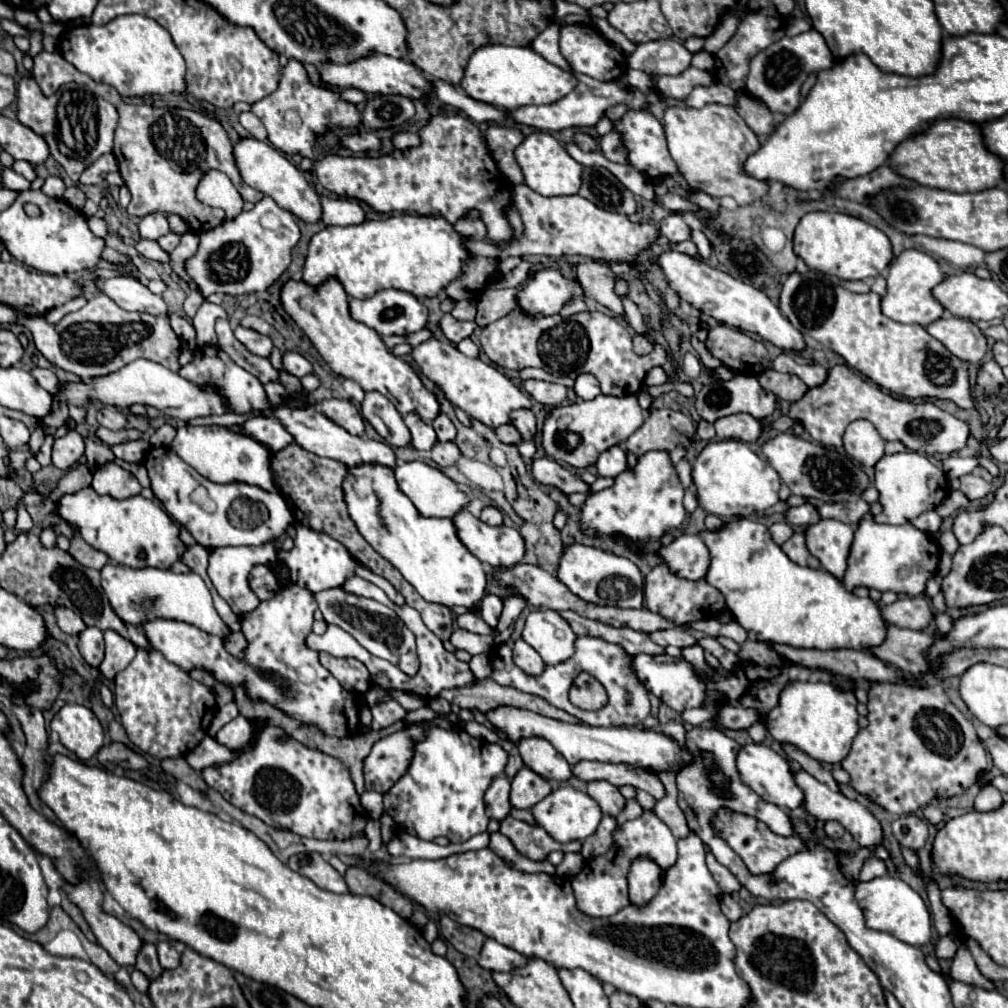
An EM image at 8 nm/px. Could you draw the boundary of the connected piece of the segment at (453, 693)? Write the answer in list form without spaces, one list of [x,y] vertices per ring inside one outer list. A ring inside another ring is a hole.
[[[481,679],[471,687],[443,691],[443,693],[439,693],[439,697],[445,697],[447,701],[457,703],[461,709],[479,709],[481,713],[487,713],[489,709],[495,709],[499,705],[513,705],[513,707],[523,707],[523,709],[529,709],[539,715],[553,717],[553,719],[565,721],[565,723],[581,723],[577,717],[571,717],[569,713],[565,713],[561,709],[555,709],[541,697],[497,685],[493,679]]]

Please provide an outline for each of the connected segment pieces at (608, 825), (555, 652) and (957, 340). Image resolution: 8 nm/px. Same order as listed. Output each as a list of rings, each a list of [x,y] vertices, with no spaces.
[[[605,815],[601,819],[601,823],[599,823],[599,829],[591,837],[587,837],[583,841],[583,849],[581,849],[583,859],[589,861],[591,857],[599,857],[599,855],[607,853],[607,849],[611,849],[611,845],[613,845],[613,831],[615,831],[615,827],[617,827],[615,819]]]
[[[537,609],[527,615],[523,641],[527,641],[545,661],[545,665],[557,665],[573,657],[575,633],[567,621],[549,609]]]
[[[941,317],[927,327],[927,333],[941,341],[955,357],[967,363],[979,363],[987,353],[985,335],[969,319]]]

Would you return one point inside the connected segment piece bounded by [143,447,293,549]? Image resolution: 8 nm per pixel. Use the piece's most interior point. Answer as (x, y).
(236, 514)

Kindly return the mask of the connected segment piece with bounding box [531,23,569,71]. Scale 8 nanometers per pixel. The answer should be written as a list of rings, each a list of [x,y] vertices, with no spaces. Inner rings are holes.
[[[551,23],[543,33],[537,35],[537,39],[533,41],[531,47],[533,47],[541,57],[545,57],[547,61],[551,61],[553,65],[569,71],[569,63],[565,61],[565,57],[563,57],[561,51],[559,51],[559,31],[561,31],[561,25],[559,25],[559,23]]]

